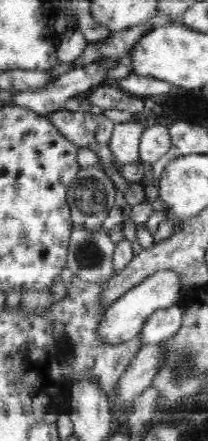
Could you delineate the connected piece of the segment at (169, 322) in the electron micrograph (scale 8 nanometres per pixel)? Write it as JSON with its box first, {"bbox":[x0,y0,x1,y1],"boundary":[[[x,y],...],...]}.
{"bbox":[139,305,183,347],"boundary":[[[173,305],[169,309],[157,309],[147,317],[143,323],[139,338],[141,338],[143,347],[145,344],[161,344],[165,339],[173,337],[183,323],[183,309],[180,305]]]}

